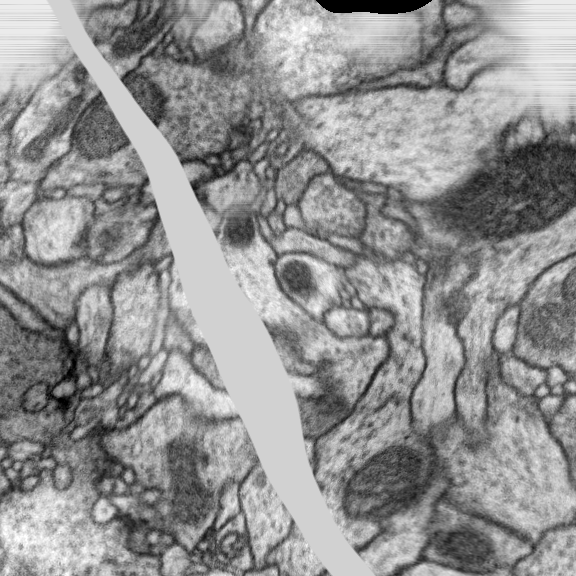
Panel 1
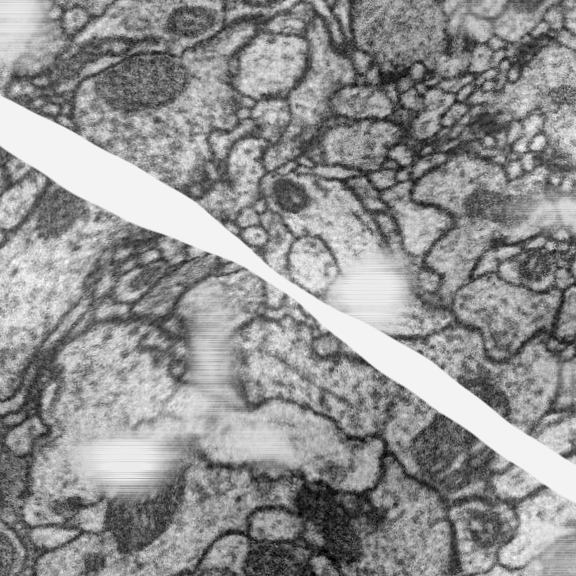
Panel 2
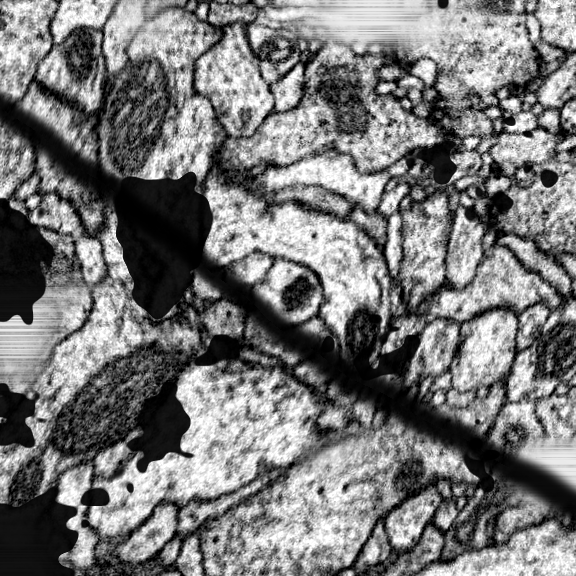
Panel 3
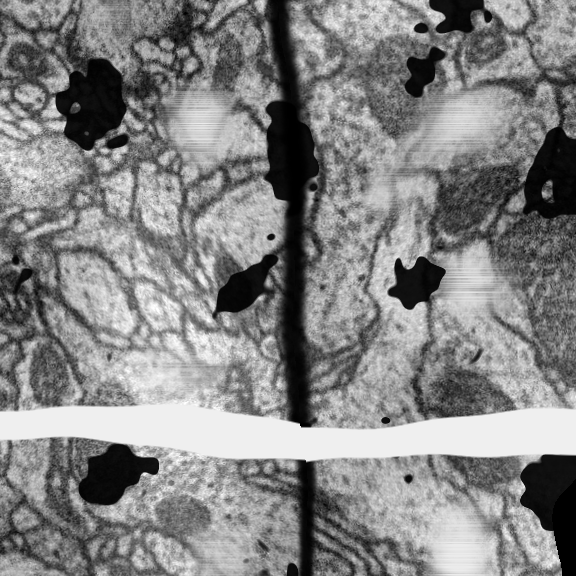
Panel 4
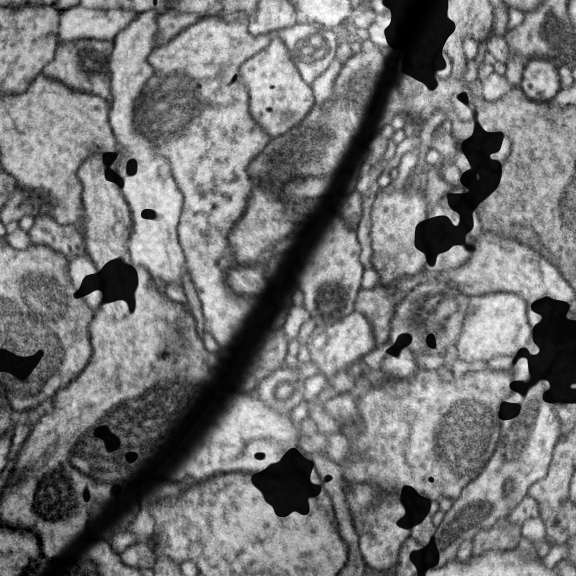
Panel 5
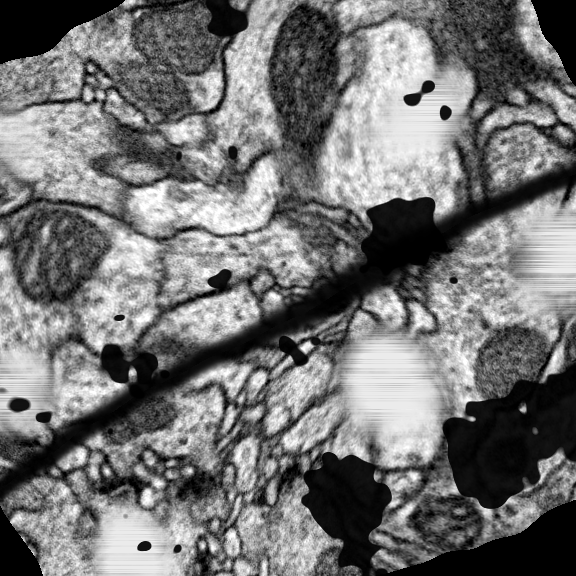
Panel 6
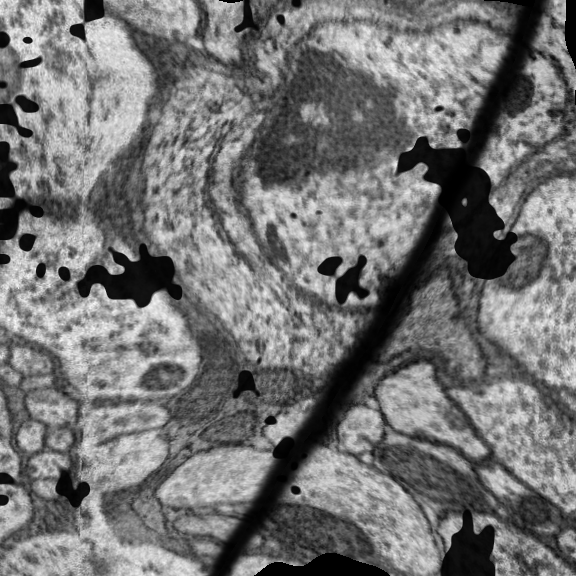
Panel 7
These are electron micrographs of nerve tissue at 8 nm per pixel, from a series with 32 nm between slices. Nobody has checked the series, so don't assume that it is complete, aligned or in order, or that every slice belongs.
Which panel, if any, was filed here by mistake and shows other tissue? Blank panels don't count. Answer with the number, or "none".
7

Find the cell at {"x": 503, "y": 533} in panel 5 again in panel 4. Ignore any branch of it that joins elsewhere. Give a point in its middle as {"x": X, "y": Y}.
{"x": 47, "y": 543}

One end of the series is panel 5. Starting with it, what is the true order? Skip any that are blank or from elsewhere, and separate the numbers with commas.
5, 1, 3, 6, 2, 4

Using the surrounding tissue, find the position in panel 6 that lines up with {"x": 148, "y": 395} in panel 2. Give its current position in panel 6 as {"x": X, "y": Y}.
{"x": 359, "y": 191}

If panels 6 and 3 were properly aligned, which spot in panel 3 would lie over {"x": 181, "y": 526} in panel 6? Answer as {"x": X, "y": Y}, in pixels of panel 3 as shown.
{"x": 470, "y": 82}

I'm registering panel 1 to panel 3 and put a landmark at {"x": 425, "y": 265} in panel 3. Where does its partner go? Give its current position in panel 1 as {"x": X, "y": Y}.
{"x": 131, "y": 305}

